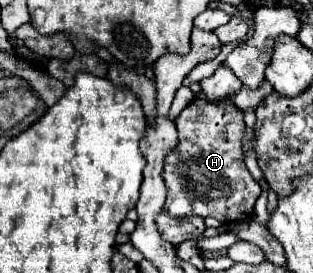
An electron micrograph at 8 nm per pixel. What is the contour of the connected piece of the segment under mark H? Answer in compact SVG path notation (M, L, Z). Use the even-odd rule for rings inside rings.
M194 98L176 118L176 128L178 146L166 156L162 172L168 190L164 212L176 218L212 216L222 224L254 218L254 204L262 188L244 164L244 112L230 100L210 104L204 98Z

